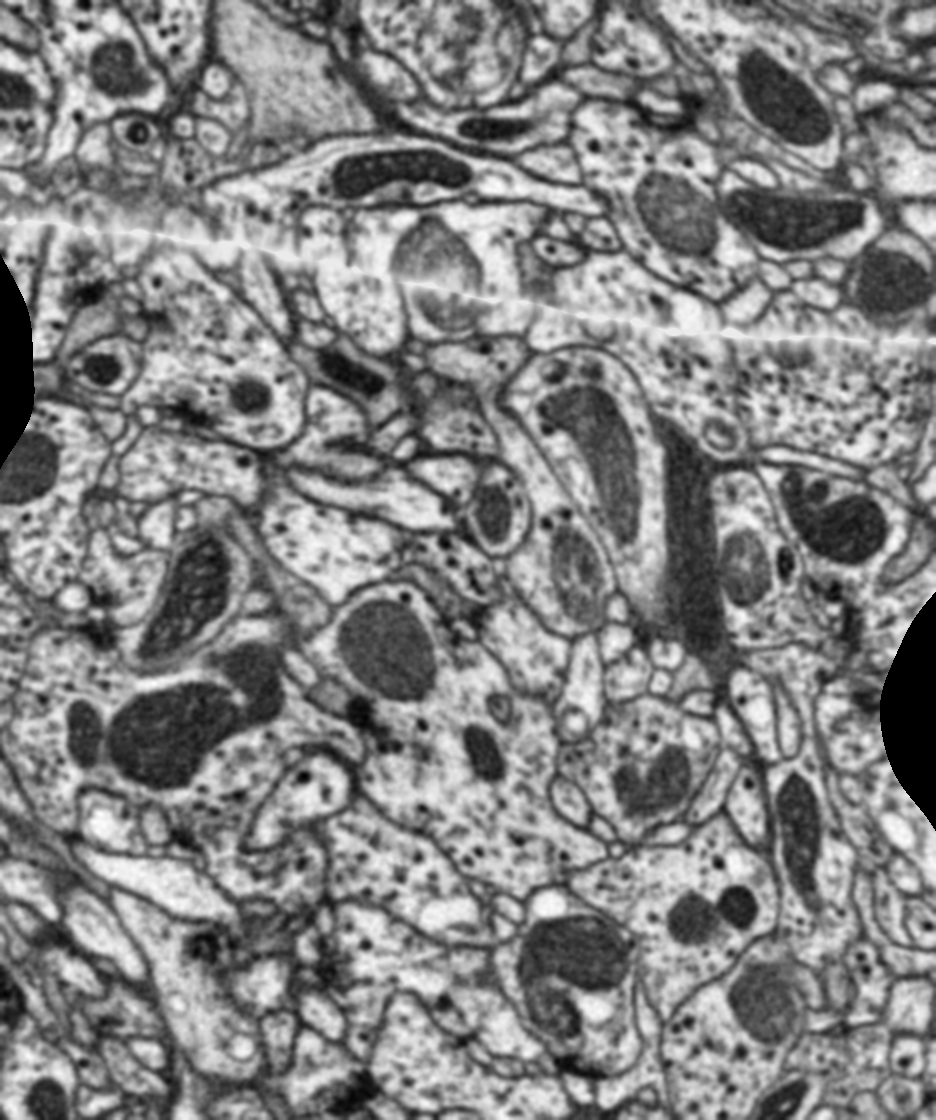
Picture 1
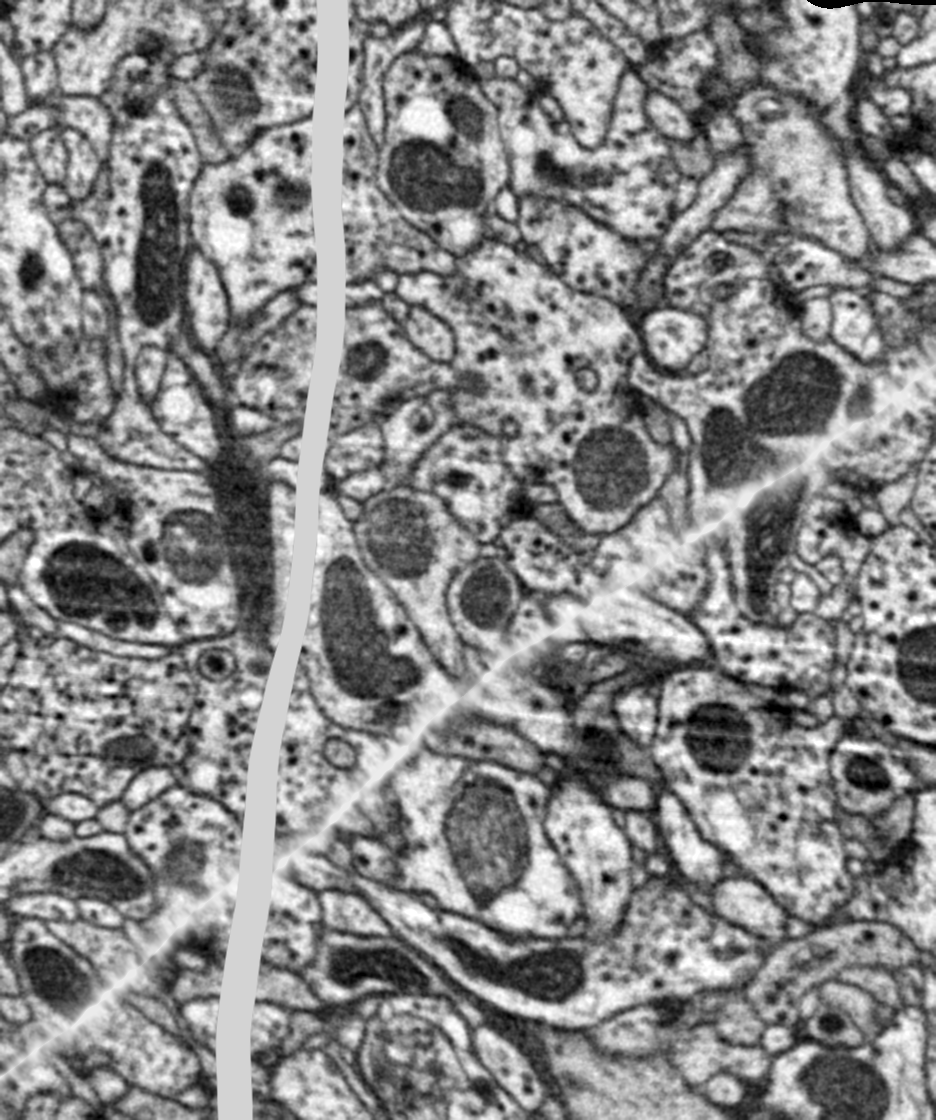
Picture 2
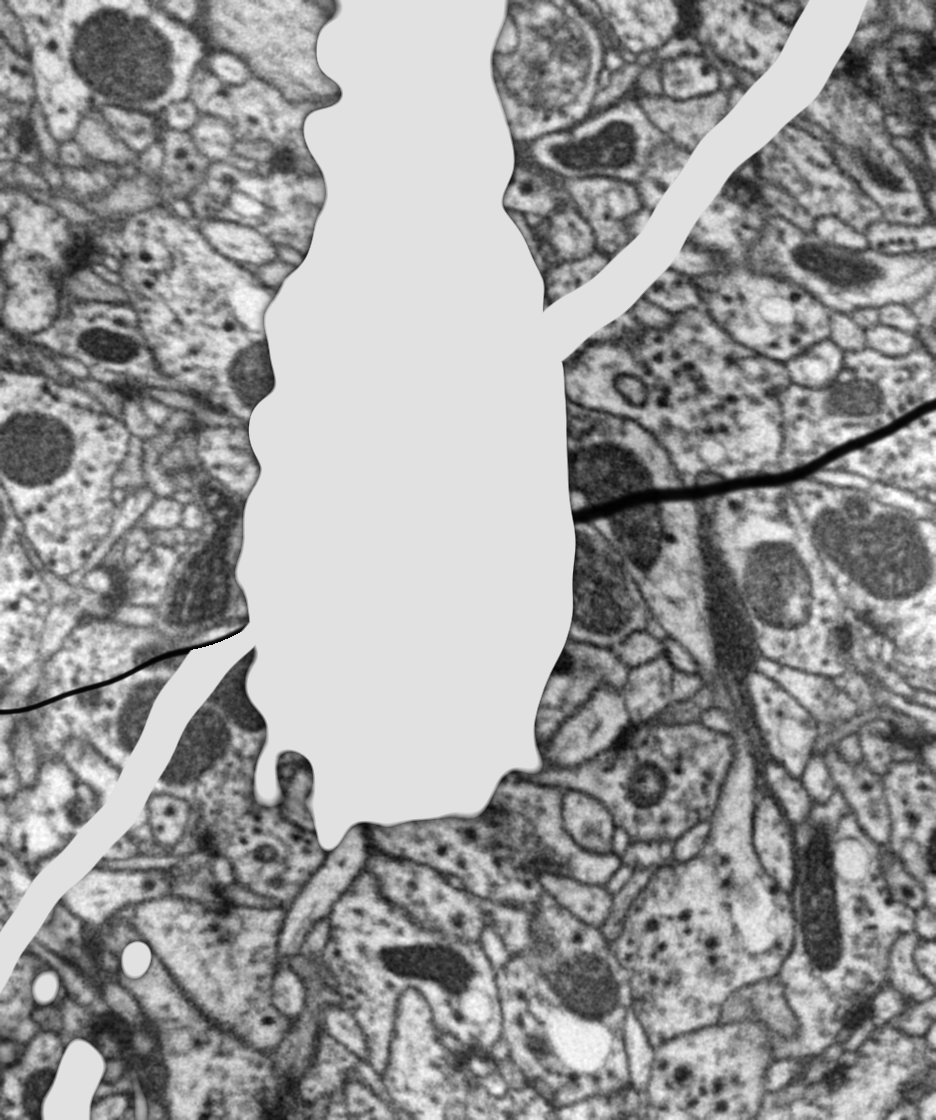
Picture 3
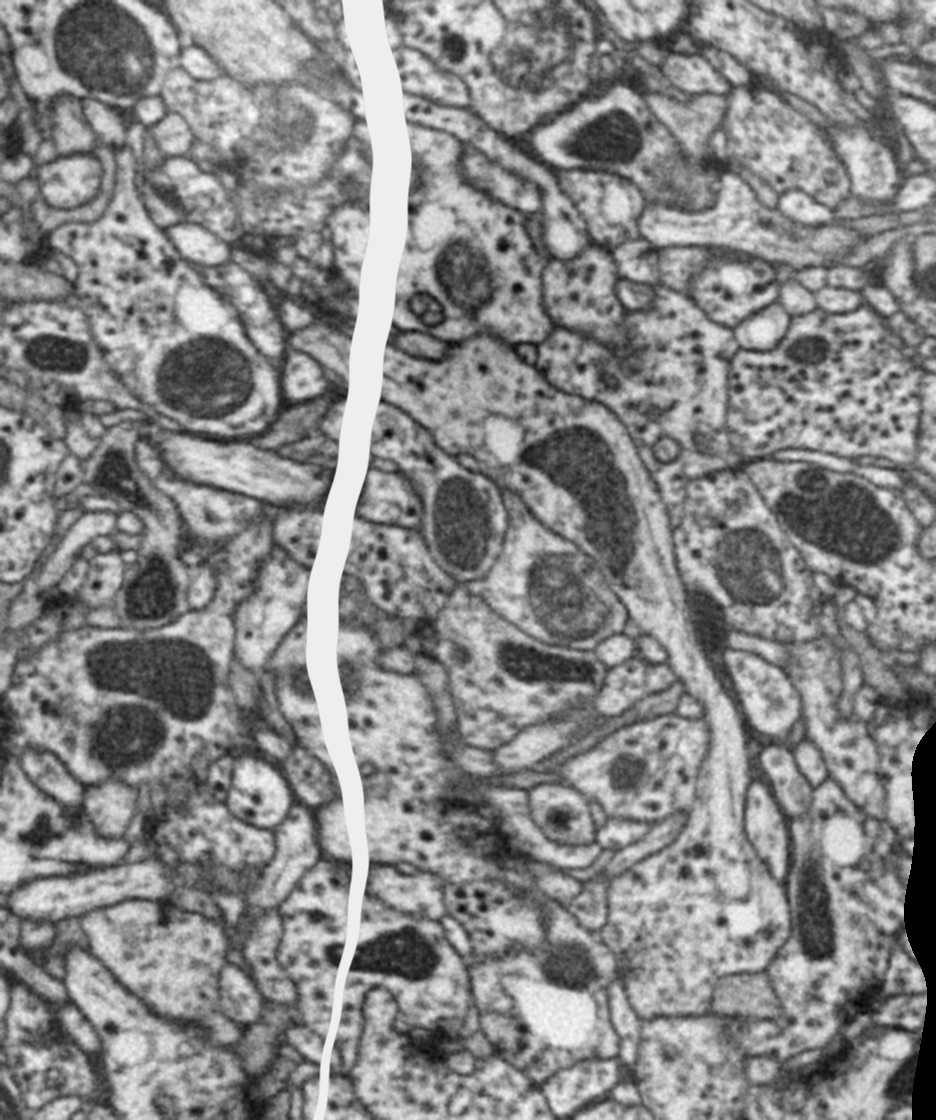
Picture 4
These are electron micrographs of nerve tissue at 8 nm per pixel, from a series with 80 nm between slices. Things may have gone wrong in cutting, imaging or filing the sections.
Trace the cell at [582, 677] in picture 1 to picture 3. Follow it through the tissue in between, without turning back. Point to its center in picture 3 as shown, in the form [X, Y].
[589, 732]

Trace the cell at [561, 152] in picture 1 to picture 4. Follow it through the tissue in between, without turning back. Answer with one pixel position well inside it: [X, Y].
[613, 206]

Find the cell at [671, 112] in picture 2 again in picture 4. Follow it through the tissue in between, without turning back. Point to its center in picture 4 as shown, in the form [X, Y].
[300, 1037]

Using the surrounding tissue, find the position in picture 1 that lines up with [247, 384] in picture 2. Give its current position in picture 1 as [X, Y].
[704, 740]

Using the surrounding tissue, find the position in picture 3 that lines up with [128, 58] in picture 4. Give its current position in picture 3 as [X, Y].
[148, 64]

